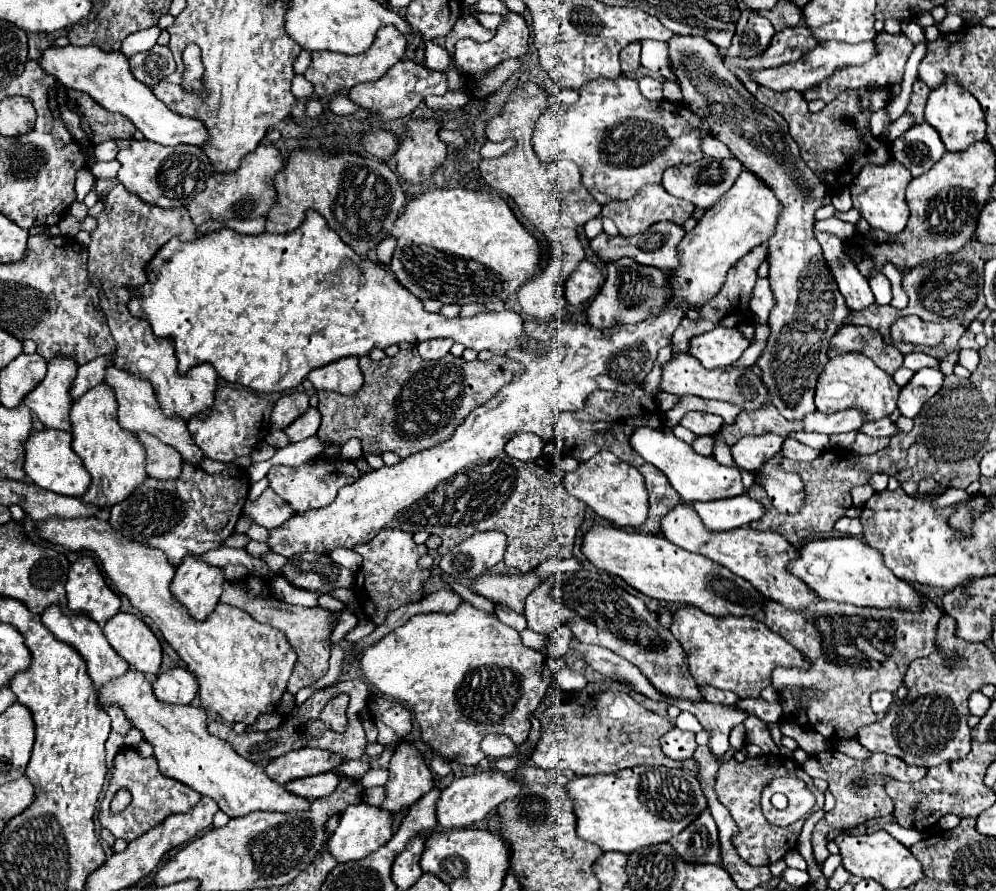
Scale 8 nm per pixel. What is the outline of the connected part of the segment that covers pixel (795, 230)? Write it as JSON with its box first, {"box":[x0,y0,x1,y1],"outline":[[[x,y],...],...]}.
{"box":[668,34,848,420],"outline":[[[674,34],[668,40],[668,56],[672,62],[672,74],[676,76],[676,82],[684,94],[684,104],[694,110],[704,122],[710,124],[710,130],[714,138],[730,146],[732,154],[744,162],[744,168],[750,172],[758,174],[760,178],[766,178],[770,182],[770,188],[774,194],[778,194],[778,200],[786,206],[782,212],[782,218],[778,220],[778,230],[774,238],[770,238],[768,248],[770,248],[770,286],[774,290],[776,298],[776,308],[770,312],[770,338],[766,344],[766,350],[760,354],[756,364],[762,370],[762,380],[766,388],[770,390],[770,402],[778,408],[778,412],[788,418],[788,420],[798,420],[804,418],[808,412],[814,412],[814,394],[816,394],[816,382],[820,372],[824,370],[830,350],[830,340],[832,336],[840,330],[844,324],[844,318],[848,314],[848,306],[838,292],[838,286],[832,278],[832,274],[826,270],[826,262],[822,258],[822,250],[818,246],[818,240],[814,238],[812,226],[814,226],[814,214],[820,206],[830,204],[832,194],[826,194],[822,190],[822,182],[814,178],[814,172],[806,166],[806,162],[800,158],[798,144],[792,140],[788,134],[788,124],[786,120],[772,108],[762,106],[748,90],[746,86],[726,68],[726,62],[710,40],[702,36],[682,36]]]}

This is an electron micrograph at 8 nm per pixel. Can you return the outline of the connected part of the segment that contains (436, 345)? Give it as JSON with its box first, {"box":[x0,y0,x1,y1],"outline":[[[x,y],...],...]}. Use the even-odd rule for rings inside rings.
{"box":[418,338,454,360],"outline":[[[450,338],[426,340],[426,342],[418,344],[418,352],[424,360],[440,360],[446,354],[450,354],[453,344],[454,341]]]}

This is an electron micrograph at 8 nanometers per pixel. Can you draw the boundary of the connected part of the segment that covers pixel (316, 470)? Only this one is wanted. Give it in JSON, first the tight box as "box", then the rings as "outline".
{"box":[268,458,364,514],"outline":[[[312,458],[308,462],[304,462],[302,466],[272,466],[268,472],[270,478],[270,488],[284,498],[294,512],[302,514],[308,510],[316,510],[316,508],[324,508],[330,506],[330,502],[334,502],[338,490],[346,484],[356,482],[360,476],[364,476],[364,472],[356,466],[356,462],[352,460],[344,460],[344,458]]]}

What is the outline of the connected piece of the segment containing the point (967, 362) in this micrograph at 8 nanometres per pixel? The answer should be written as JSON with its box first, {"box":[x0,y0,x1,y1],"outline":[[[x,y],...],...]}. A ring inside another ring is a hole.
{"box":[960,350,978,372],"outline":[[[962,350],[962,352],[960,352],[960,364],[962,364],[966,370],[974,372],[974,370],[978,368],[978,354],[976,354],[974,350]]]}

